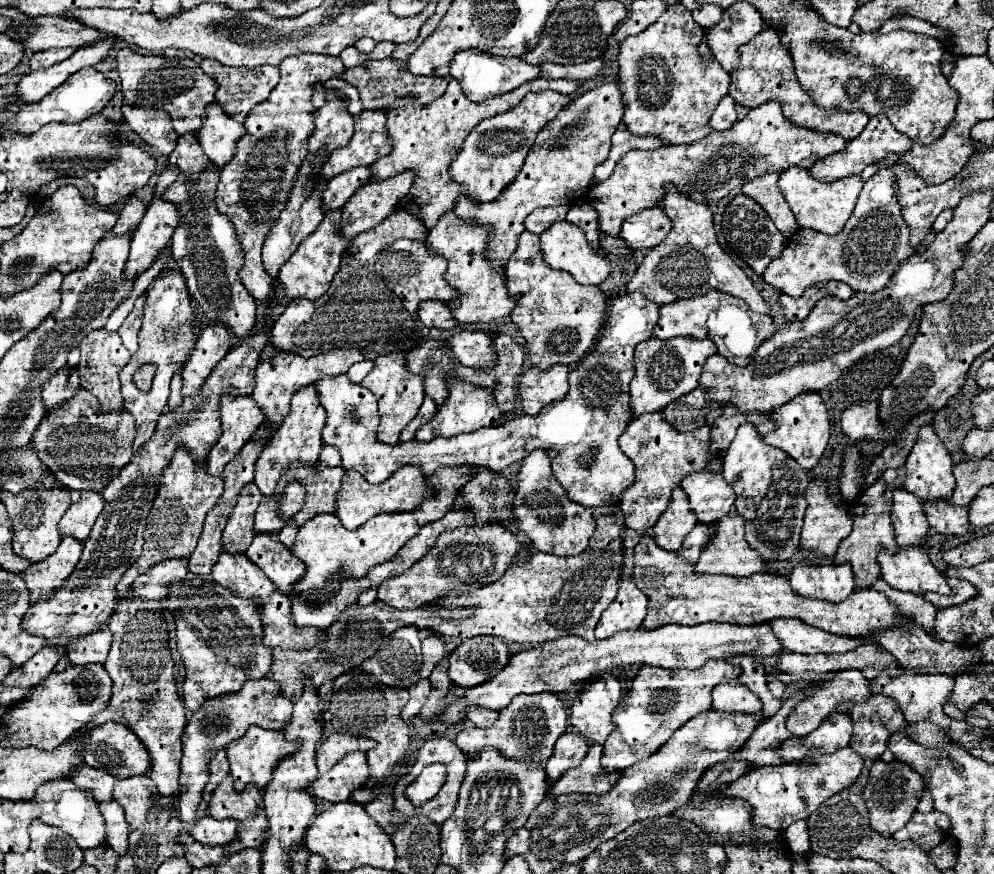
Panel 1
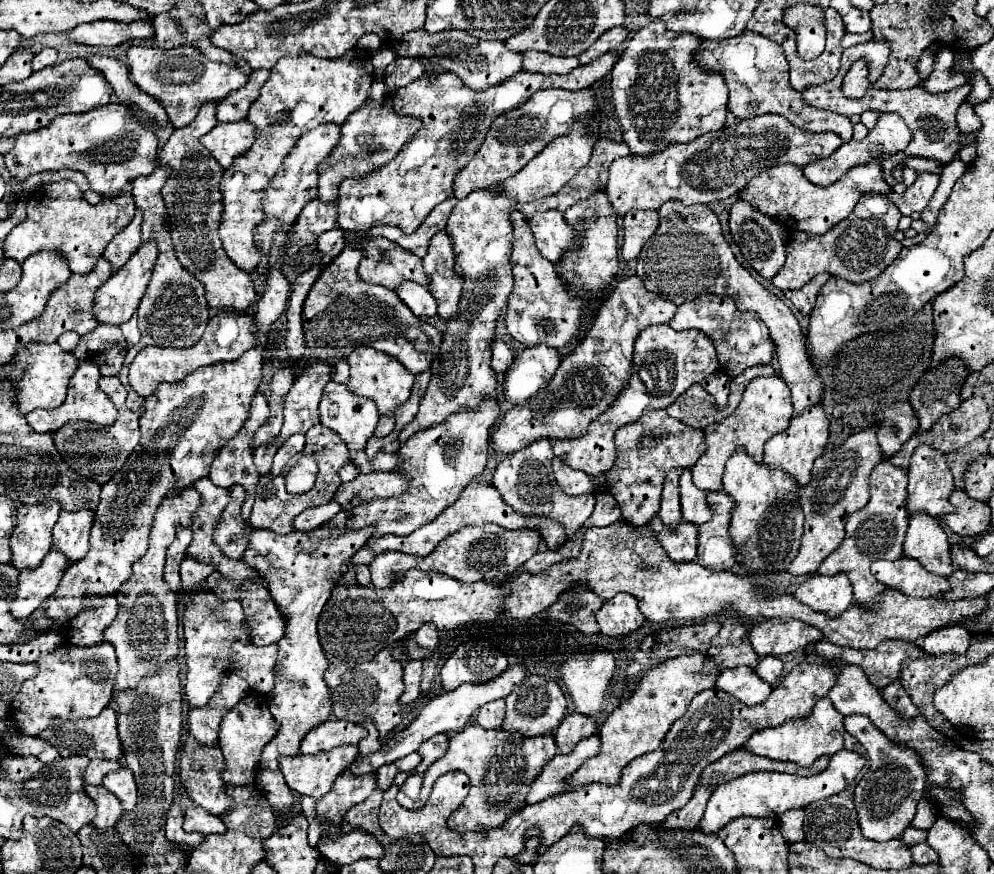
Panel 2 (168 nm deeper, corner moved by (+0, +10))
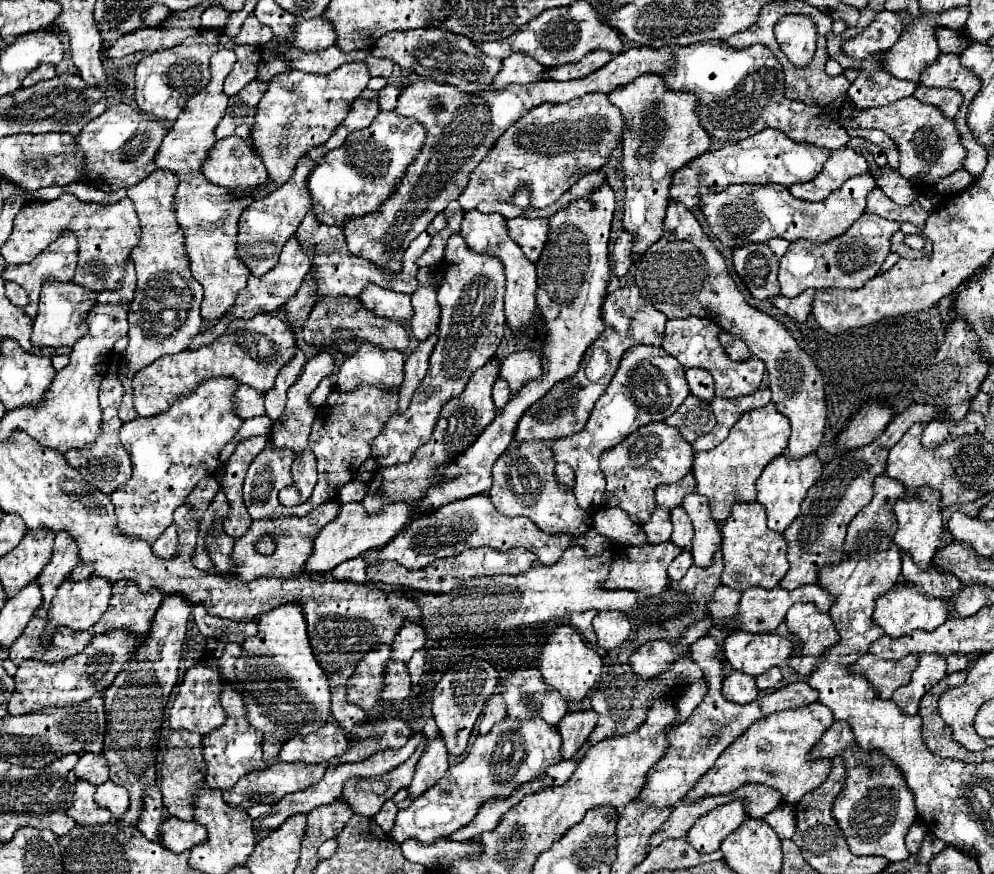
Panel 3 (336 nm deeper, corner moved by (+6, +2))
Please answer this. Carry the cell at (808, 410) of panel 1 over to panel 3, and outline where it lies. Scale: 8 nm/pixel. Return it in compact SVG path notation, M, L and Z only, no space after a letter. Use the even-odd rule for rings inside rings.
M783 453L783 455L775 457L765 467L765 473L757 481L757 501L767 511L769 529L783 533L793 523L793 519L799 515L799 505L803 503L809 487L815 485L817 479L821 477L821 471L823 471L823 465L821 465L821 461L817 459L815 453L811 453L803 459L787 459L785 453Z

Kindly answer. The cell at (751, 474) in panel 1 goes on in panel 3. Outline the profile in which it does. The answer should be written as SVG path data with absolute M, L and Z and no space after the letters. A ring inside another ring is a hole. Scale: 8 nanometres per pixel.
M737 503L731 509L731 517L723 521L723 575L721 583L735 589L745 591L749 587L773 589L785 577L787 565L787 545L783 533L775 533L767 527L765 509L759 503Z

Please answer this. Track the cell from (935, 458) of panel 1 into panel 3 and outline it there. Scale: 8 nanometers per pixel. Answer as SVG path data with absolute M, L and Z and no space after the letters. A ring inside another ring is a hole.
M923 487L919 495L911 495L907 493L907 499L897 501L895 503L895 517L897 517L897 533L893 537L893 541L897 543L897 547L911 555L911 559L915 561L915 565L919 565L919 569L929 569L931 567L931 559L941 543L941 533L943 533L943 517L941 517L941 509L937 507L937 491Z

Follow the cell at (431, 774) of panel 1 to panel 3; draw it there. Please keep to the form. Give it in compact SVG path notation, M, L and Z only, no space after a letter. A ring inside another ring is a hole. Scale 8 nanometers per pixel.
M501 719L487 735L479 735L471 745L471 755L463 763L449 767L445 777L435 783L427 793L417 797L405 811L397 813L391 837L397 843L415 839L423 845L431 845L441 837L449 837L457 829L465 827L479 805L491 797L509 797L521 783L535 779L549 765L561 761L561 735L557 727L547 725L541 719L517 721Z

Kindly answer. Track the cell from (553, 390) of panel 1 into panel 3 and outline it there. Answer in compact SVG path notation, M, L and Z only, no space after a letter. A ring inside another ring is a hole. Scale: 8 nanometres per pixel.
M531 351L513 353L507 359L503 359L499 377L509 383L511 395L515 395L527 381L541 377L541 357Z

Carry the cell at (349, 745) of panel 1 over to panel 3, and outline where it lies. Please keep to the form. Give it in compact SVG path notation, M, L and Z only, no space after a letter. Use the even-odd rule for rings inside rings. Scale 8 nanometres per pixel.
M325 723L315 733L303 737L291 737L285 741L279 753L279 761L285 763L321 763L343 755L349 749L349 739L345 731L335 723Z

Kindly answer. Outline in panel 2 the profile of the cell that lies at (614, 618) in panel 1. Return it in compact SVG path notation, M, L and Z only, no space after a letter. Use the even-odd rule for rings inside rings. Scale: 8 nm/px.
M619 593L611 601L605 601L603 607L597 613L597 623L601 629L601 635L617 637L617 635L629 635L637 631L643 625L645 617L639 613L639 601L627 593Z

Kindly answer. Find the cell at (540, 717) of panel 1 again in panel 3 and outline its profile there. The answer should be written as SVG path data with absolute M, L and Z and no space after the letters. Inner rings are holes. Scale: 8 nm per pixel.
M537 667L509 673L499 685L511 719L541 717L549 725L557 725L567 715L569 701L543 681Z

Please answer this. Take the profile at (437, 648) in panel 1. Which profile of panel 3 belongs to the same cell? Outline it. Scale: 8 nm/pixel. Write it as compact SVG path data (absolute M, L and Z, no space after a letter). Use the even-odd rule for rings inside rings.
M405 619L399 633L397 633L397 637L393 639L391 659L407 663L411 659L411 655L425 645L425 641L427 641L427 637L425 637L423 627L419 623L415 623L415 621Z

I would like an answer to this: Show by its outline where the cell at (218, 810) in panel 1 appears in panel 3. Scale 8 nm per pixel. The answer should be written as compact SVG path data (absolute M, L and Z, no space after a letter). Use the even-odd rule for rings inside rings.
M179 729L171 731L167 737L167 745L163 751L163 765L161 765L161 793L163 793L163 805L165 809L181 819L181 821L193 821L193 787L205 779L205 763L203 763L203 745L201 735Z

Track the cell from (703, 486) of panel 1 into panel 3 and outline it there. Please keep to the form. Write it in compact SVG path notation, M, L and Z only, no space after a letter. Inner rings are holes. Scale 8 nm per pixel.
M675 507L671 511L671 523L673 523L673 535L671 535L671 541L681 547L681 549L687 549L691 545L691 539L693 539L693 525L687 517L687 513L681 509L681 507Z

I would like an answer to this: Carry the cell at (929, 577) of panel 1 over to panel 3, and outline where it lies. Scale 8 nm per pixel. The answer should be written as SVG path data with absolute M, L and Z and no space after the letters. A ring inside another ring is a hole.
M911 583L891 587L883 597L877 599L875 613L873 613L873 623L879 625L889 637L903 637L903 635L909 635L915 629L933 631L945 621L947 621L945 601L919 593Z

